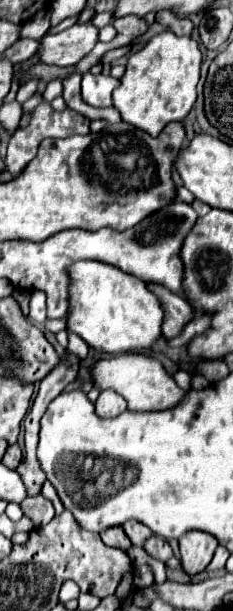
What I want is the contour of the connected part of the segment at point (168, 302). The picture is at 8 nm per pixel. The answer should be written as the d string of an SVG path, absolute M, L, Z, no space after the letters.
M146 283L146 287L152 289L152 293L160 301L160 307L164 309L162 337L166 337L166 339L176 337L186 327L186 323L192 319L190 305L180 295L174 295L172 291L166 291L166 287L162 287L158 283Z

